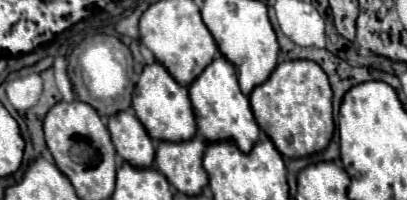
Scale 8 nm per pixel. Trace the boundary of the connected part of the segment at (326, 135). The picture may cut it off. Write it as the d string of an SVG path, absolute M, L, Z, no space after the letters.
M298 59L280 63L268 81L250 93L250 107L260 129L288 159L300 159L324 151L334 135L332 89L326 73L314 61Z

